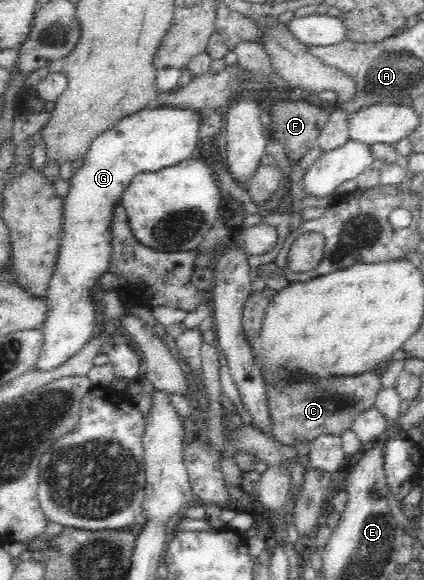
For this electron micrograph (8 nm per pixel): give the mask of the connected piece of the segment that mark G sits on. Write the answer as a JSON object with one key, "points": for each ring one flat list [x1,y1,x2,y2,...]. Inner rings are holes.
{"points":[[146,107,95,138,83,166,70,179,70,189,63,199,59,252,46,292,47,316,40,327,43,348,34,363,35,369,53,371,65,365,99,328,94,323,97,308,91,294,101,274,108,271,112,251,111,220,116,202,135,175,159,171,197,155,201,124,199,111]]}

